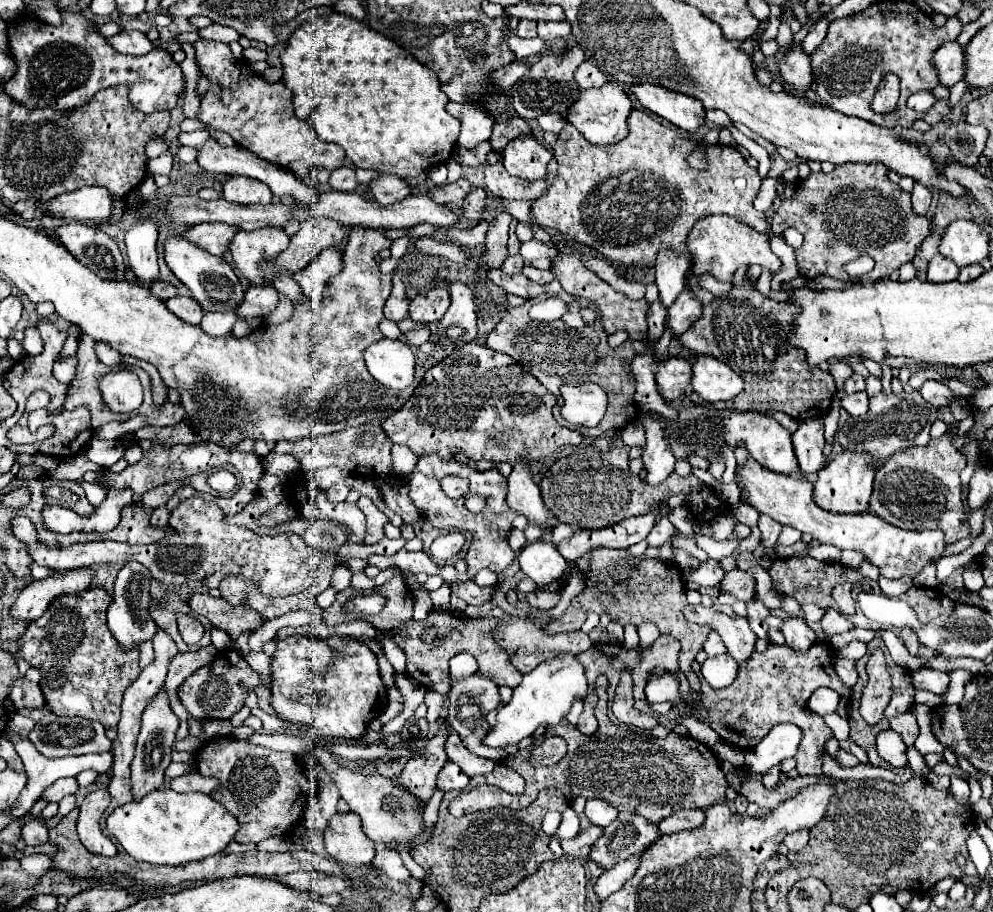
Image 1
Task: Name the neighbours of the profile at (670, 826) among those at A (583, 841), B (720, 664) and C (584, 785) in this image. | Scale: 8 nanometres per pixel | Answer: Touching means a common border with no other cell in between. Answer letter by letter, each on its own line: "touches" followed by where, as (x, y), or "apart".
A: apart
B: apart
C: touches (678, 811)

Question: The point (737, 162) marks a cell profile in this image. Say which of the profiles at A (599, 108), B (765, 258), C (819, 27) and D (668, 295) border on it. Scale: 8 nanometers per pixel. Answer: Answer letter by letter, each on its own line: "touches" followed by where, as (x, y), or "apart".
A: touches (601, 144)
B: touches (720, 214)
C: apart
D: touches (669, 249)

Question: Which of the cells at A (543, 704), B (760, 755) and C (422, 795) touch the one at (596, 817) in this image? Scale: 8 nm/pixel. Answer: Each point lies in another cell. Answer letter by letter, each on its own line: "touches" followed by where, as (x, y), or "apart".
A: apart
B: apart
C: apart

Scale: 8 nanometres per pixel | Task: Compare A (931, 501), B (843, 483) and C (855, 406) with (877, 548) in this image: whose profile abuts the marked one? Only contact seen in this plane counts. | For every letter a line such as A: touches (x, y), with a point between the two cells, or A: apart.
A: touches (911, 529)
B: touches (831, 511)
C: apart

